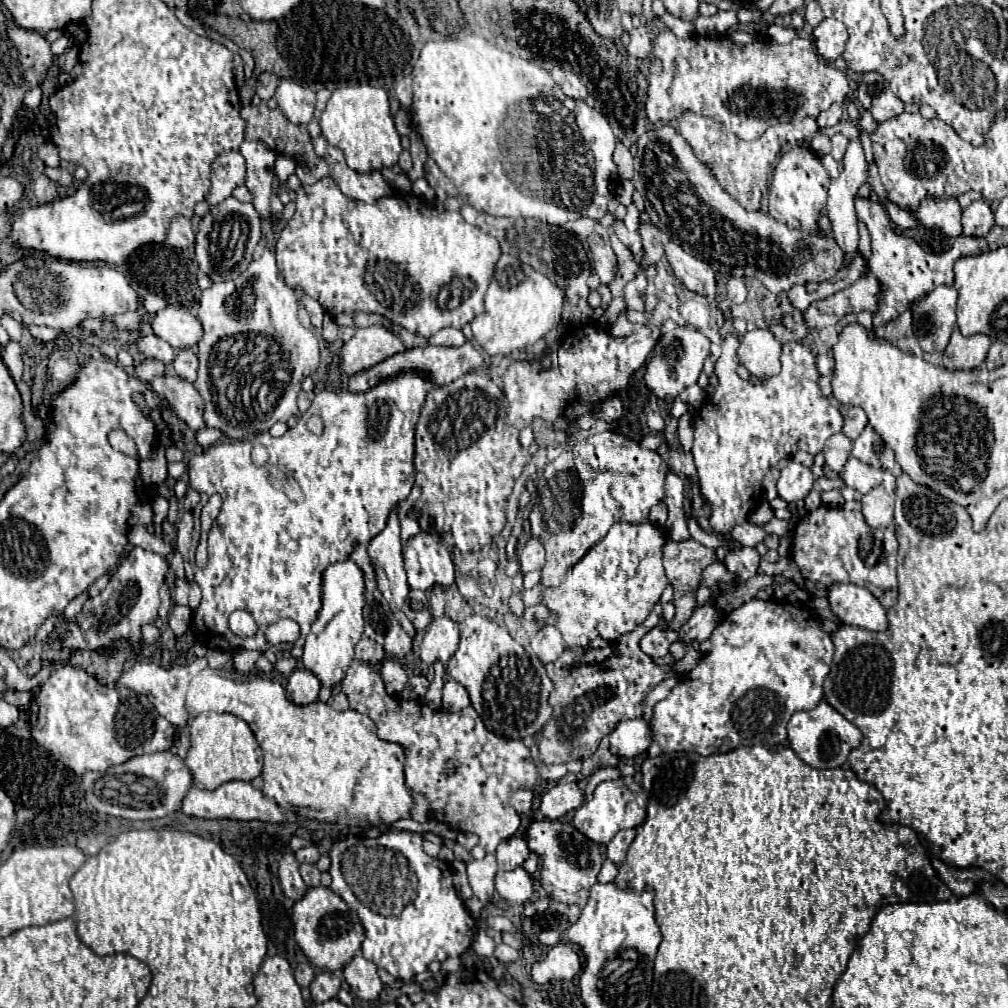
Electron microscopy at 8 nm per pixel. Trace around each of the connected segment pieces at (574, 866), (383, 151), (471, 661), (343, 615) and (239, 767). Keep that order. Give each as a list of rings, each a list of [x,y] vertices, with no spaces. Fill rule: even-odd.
[[[537,820],[529,826],[527,842],[533,852],[541,854],[541,884],[547,894],[563,904],[577,904],[579,908],[583,908],[587,902],[589,888],[597,882],[597,874],[601,870],[603,856],[599,846],[587,836],[583,836],[579,830],[575,830],[571,824],[547,820]]]
[[[359,84],[359,86],[337,88],[319,116],[319,126],[327,142],[331,146],[341,148],[345,154],[347,166],[357,172],[389,168],[397,164],[397,158],[403,152],[401,140],[389,110],[389,92],[381,86]]]
[[[467,616],[461,622],[459,650],[447,664],[447,674],[467,688],[471,706],[483,718],[489,730],[505,738],[527,738],[539,732],[551,716],[547,704],[551,680],[541,664],[531,664],[525,650],[509,636],[509,632],[489,618]]]
[[[351,560],[335,562],[325,568],[323,584],[321,584],[323,606],[317,614],[317,620],[307,634],[303,648],[303,666],[317,674],[323,686],[335,686],[343,680],[351,660],[353,648],[363,636],[363,606],[365,606],[365,576],[363,570]]]
[[[205,712],[191,720],[189,734],[191,734],[191,748],[187,752],[185,764],[191,770],[195,782],[201,782],[207,790],[215,790],[231,780],[251,782],[253,778],[261,776],[263,752],[251,728],[241,718],[233,714]]]

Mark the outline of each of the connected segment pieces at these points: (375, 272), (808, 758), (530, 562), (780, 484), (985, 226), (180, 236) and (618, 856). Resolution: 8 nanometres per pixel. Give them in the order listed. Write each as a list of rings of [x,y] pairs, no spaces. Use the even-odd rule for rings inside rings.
[[[323,178],[311,186],[301,186],[297,190],[297,210],[295,210],[295,216],[287,222],[287,226],[283,228],[279,240],[277,240],[277,262],[279,262],[279,270],[283,274],[283,280],[287,282],[287,286],[291,288],[303,288],[311,298],[315,298],[323,310],[331,316],[335,314],[353,314],[355,308],[361,310],[361,312],[375,312],[375,314],[381,314],[385,316],[387,320],[391,320],[393,324],[401,324],[403,328],[407,328],[409,332],[417,334],[417,336],[423,336],[423,338],[429,338],[433,336],[435,332],[439,332],[441,328],[463,328],[467,322],[471,322],[477,314],[483,312],[483,298],[485,298],[485,292],[489,288],[489,282],[493,278],[493,272],[495,272],[495,264],[497,260],[501,258],[501,246],[497,242],[497,238],[493,238],[491,234],[483,232],[481,228],[473,226],[473,224],[467,224],[461,214],[455,210],[455,212],[439,212],[433,204],[429,204],[427,200],[423,200],[421,196],[415,196],[415,194],[401,194],[401,192],[393,192],[389,196],[383,196],[379,198],[377,202],[373,204],[365,204],[365,202],[359,202],[359,200],[351,200],[347,198],[337,186],[335,182],[331,182],[331,178]]]
[[[825,698],[817,704],[817,708],[807,712],[795,712],[787,724],[789,746],[795,754],[807,762],[811,768],[839,768],[847,762],[851,750],[861,746],[863,734],[857,726],[845,720]]]
[[[531,538],[527,542],[527,546],[523,548],[523,554],[521,554],[519,562],[521,562],[521,570],[525,574],[533,572],[533,570],[541,570],[545,566],[545,548],[543,548],[543,544],[537,538]]]
[[[791,460],[783,470],[781,476],[777,480],[777,492],[783,500],[787,502],[795,502],[795,500],[803,500],[811,488],[813,488],[815,476],[811,472],[811,468]]]
[[[977,200],[963,210],[961,222],[963,222],[963,234],[965,236],[983,236],[993,228],[995,216],[993,216],[987,200]]]
[[[175,218],[175,222],[171,222],[169,232],[167,232],[167,244],[171,244],[173,248],[179,248],[179,250],[193,246],[195,244],[195,232],[193,232],[191,220]]]
[[[629,828],[629,830],[621,830],[619,834],[615,834],[615,838],[609,842],[607,846],[607,858],[611,858],[615,864],[621,864],[623,858],[627,856],[627,850],[635,838],[637,830]]]

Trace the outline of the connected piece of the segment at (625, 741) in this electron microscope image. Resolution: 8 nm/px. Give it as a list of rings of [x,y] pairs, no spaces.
[[[645,718],[623,720],[609,734],[609,748],[615,756],[633,758],[637,754],[647,752],[651,740],[653,740],[653,730]]]

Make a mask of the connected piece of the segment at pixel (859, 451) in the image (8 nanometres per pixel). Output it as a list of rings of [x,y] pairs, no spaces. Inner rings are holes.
[[[867,424],[865,430],[861,432],[861,436],[853,442],[853,452],[851,456],[865,462],[865,464],[871,464],[871,466],[879,466],[879,468],[891,468],[891,464],[883,462],[883,454],[885,454],[887,446],[885,442],[881,440],[881,436]]]

